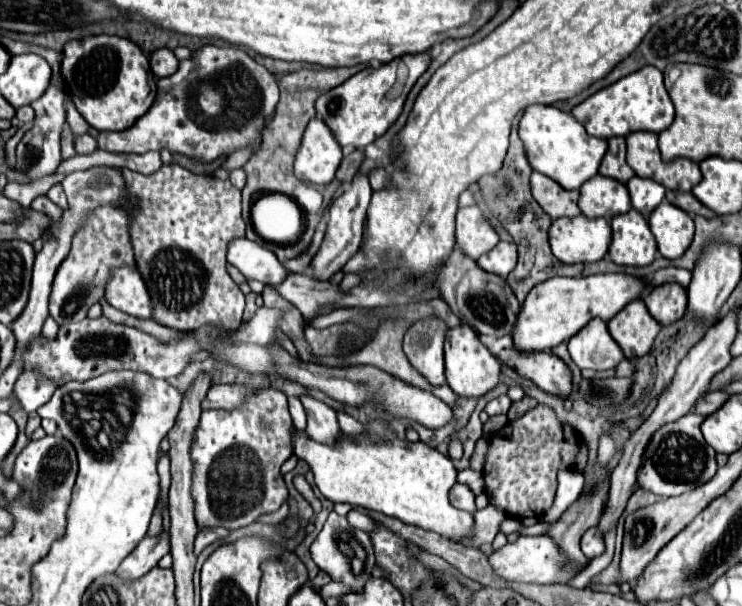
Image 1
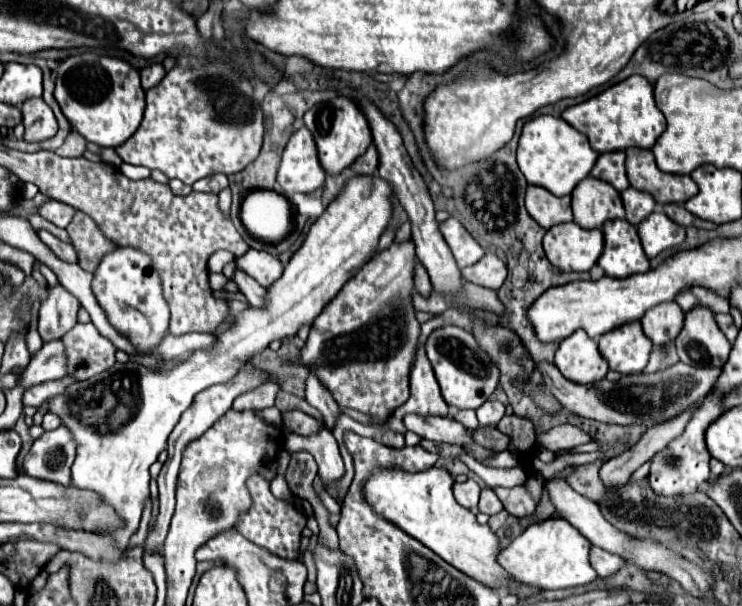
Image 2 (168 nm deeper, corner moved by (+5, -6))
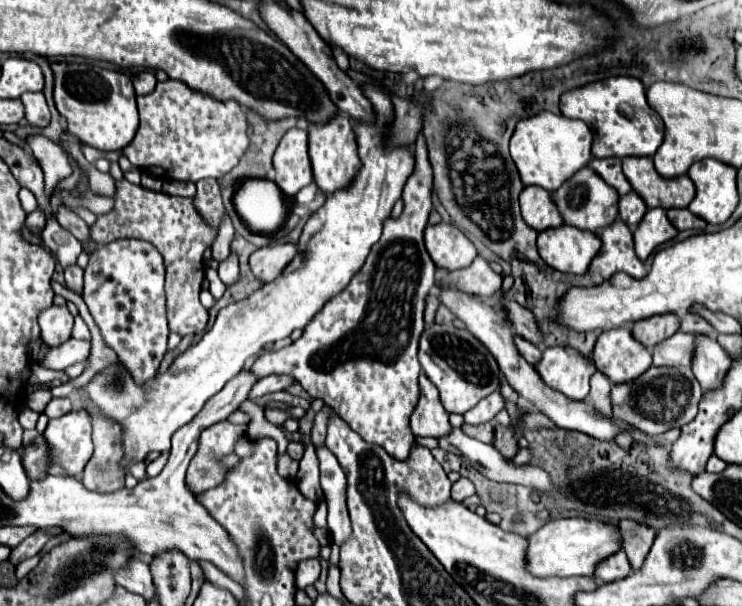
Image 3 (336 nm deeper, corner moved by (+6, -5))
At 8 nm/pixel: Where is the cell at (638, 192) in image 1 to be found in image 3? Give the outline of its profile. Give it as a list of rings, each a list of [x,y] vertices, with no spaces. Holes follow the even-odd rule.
[[[631,191],[629,195],[623,195],[619,199],[619,219],[625,221],[631,231],[639,225],[645,211],[647,211],[647,205],[635,191]]]

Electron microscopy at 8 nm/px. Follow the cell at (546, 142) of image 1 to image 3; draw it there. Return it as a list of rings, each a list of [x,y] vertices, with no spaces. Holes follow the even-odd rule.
[[[541,111],[539,115],[517,123],[511,137],[511,157],[519,169],[523,185],[539,185],[547,191],[557,191],[565,179],[571,179],[575,171],[591,161],[591,143],[593,133],[585,123]]]

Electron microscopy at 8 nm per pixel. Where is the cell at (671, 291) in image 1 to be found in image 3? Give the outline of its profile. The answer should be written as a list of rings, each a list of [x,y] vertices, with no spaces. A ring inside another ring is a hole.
[[[665,313],[665,315],[653,315],[647,319],[641,319],[633,325],[633,337],[641,341],[645,347],[655,347],[663,339],[671,337],[673,333],[679,331],[679,317],[675,313]]]

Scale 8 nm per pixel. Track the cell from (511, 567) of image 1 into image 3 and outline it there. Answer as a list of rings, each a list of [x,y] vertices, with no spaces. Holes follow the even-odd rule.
[[[585,517],[551,519],[529,535],[527,543],[525,567],[537,577],[591,577],[595,563],[613,555],[621,547],[613,525]]]

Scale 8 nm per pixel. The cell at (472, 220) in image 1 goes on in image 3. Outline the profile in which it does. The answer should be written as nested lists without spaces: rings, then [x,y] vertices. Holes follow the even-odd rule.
[[[451,223],[427,225],[425,245],[435,265],[449,271],[469,267],[469,263],[477,257],[475,245]]]

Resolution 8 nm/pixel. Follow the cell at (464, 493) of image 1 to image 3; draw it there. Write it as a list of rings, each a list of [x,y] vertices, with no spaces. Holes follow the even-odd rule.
[[[461,477],[457,483],[453,483],[453,487],[451,487],[451,499],[463,501],[463,499],[467,499],[471,495],[475,495],[475,487],[473,487],[473,483],[469,479]]]

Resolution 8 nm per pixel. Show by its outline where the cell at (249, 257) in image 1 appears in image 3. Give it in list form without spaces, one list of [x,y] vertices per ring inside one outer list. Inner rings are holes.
[[[295,243],[263,247],[263,249],[257,249],[255,253],[251,253],[249,267],[257,279],[267,283],[267,281],[273,281],[277,275],[281,275],[281,271],[291,263],[295,253],[297,253]]]

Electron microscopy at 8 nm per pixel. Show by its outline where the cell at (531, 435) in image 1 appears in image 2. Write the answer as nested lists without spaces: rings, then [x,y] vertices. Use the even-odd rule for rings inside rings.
[[[516,486],[516,488],[496,488],[494,492],[500,498],[500,502],[504,504],[504,510],[508,514],[512,514],[512,516],[524,518],[524,516],[530,516],[536,510],[534,500],[532,500],[532,496],[528,494],[528,490],[524,486]]]

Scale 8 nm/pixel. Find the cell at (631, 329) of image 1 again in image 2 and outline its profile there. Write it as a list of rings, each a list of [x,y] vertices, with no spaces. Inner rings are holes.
[[[630,322],[602,334],[598,348],[610,370],[620,374],[638,374],[648,364],[652,342],[644,336],[640,322]]]

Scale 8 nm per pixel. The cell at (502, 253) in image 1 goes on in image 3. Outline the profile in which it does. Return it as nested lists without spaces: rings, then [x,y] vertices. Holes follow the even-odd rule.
[[[477,257],[465,269],[451,271],[447,279],[457,289],[473,293],[473,295],[481,295],[481,297],[491,297],[491,295],[499,293],[501,281],[503,281],[503,277],[499,273],[495,273],[483,257]]]

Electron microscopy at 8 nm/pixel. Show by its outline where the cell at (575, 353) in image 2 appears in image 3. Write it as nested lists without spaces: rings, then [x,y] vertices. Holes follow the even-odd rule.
[[[571,347],[545,349],[535,369],[549,387],[561,391],[569,399],[585,399],[589,395],[589,379],[597,371],[589,357]]]

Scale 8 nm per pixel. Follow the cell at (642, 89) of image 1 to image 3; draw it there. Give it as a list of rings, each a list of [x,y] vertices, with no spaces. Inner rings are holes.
[[[609,77],[561,95],[561,113],[585,121],[593,131],[593,157],[651,157],[663,143],[663,121],[649,107],[645,87],[633,77]]]

